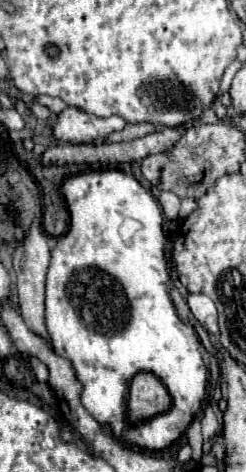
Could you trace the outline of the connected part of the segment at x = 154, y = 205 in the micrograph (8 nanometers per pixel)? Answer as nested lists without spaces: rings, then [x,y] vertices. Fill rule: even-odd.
[[[120,170],[73,175],[63,183],[63,195],[69,205],[71,227],[57,239],[51,251],[45,282],[45,321],[51,345],[61,357],[73,363],[83,383],[81,401],[99,423],[111,425],[113,435],[123,441],[147,451],[161,451],[191,425],[207,389],[207,367],[199,351],[199,337],[195,329],[189,329],[189,325],[177,317],[173,301],[169,299],[170,276],[165,259],[161,205],[132,174]],[[139,371],[157,375],[173,397],[173,405],[169,411],[129,427],[125,421],[125,395],[129,381]]]

